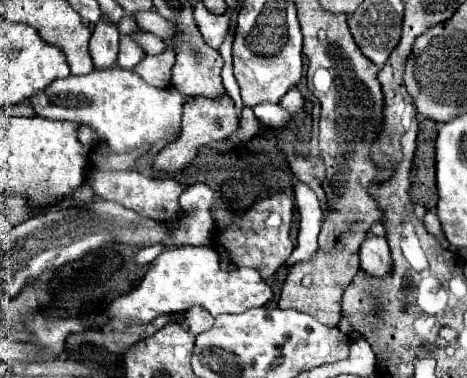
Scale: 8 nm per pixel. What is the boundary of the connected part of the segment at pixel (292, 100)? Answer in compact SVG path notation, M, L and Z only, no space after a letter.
M291 89L291 91L287 91L287 95L283 95L283 99L279 103L283 103L283 107L289 111L289 115L295 115L303 107L303 97L297 89Z

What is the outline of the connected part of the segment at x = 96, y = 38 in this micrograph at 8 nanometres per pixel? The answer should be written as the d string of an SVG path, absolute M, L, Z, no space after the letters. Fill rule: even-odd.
M101 17L93 29L93 37L89 43L89 53L93 57L95 67L109 69L117 59L117 51L119 51L117 23Z

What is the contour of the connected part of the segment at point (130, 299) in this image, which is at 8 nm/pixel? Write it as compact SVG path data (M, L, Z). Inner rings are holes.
M177 247L163 251L153 261L139 287L135 287L129 295L117 297L109 305L107 315L121 321L131 319L135 323L151 323L163 313L181 313L199 305L217 317L221 313L243 313L251 307L263 307L271 297L271 287L255 269L243 267L235 271L221 271L217 253L211 247Z

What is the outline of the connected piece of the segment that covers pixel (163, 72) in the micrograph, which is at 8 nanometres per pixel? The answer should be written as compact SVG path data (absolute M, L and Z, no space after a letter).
M167 45L167 51L159 55L145 55L133 69L143 81L151 83L153 87L167 89L171 85L171 69L175 65L175 47Z

